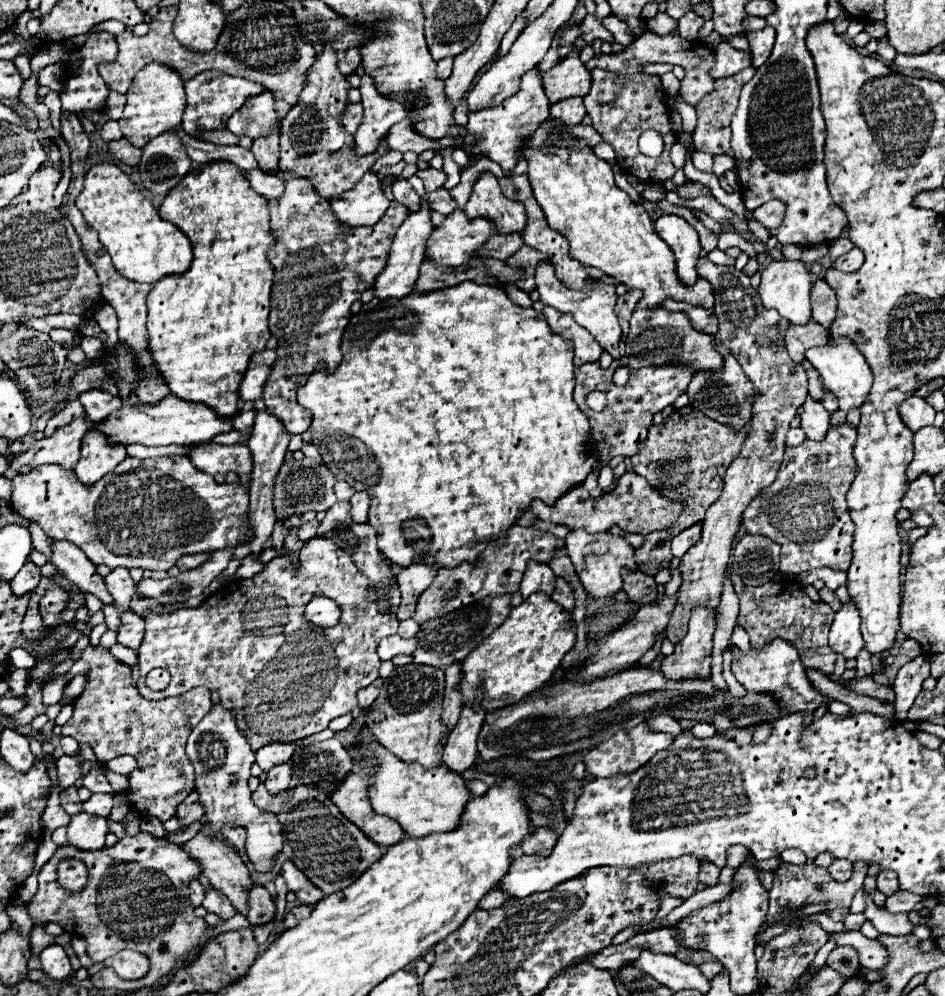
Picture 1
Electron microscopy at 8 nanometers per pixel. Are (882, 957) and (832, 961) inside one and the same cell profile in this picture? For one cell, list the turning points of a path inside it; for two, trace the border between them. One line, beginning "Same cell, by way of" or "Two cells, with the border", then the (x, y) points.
Two cells, with the border (838, 946), (850, 946), (858, 952), (859, 962), (862, 971)

